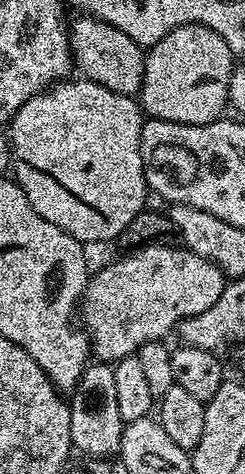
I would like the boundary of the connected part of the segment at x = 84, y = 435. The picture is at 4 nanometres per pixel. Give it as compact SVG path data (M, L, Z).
M93 361L79 377L71 394L68 396L71 413L71 441L76 450L81 450L85 457L116 456L121 450L122 422L119 417L119 405L115 390L115 373L105 361Z

